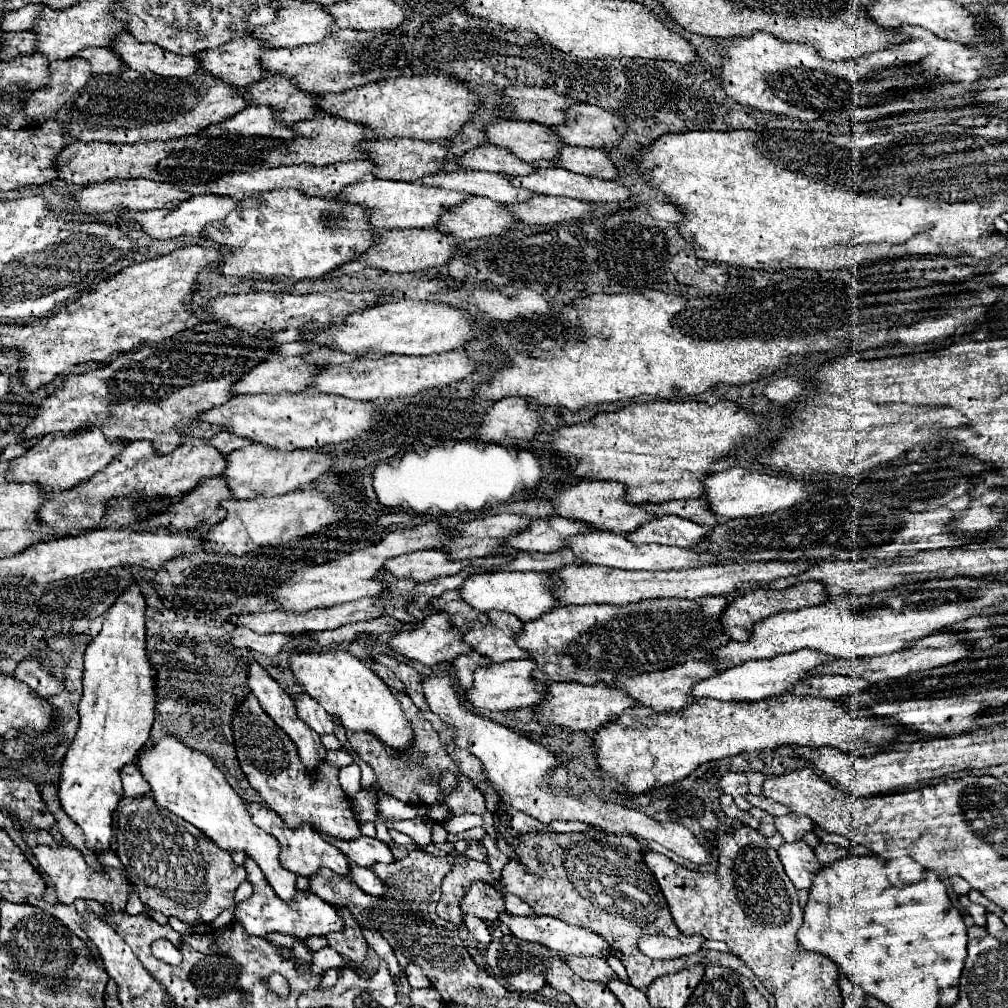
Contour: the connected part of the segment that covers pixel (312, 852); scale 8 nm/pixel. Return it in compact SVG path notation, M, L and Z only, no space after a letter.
M248 802L248 812L250 812L254 824L258 824L262 830L266 830L266 832L270 832L272 836L276 836L276 840L278 840L280 846L282 846L280 862L282 862L282 866L286 866L290 872L308 878L308 876L312 876L320 866L326 866L326 868L330 868L332 872L336 872L336 874L340 874L340 876L348 876L348 860L346 860L346 856L344 856L336 846L332 846L330 842L322 840L322 836L320 836L312 826L302 824L302 826L290 830L290 828L286 826L286 822L282 822L282 818L278 818L278 814L274 814L272 810L268 810L266 806L262 806L262 804L258 804L258 802Z

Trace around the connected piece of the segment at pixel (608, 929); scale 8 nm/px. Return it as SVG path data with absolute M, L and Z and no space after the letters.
M590 826L588 832L534 832L518 836L514 850L520 864L504 866L504 890L520 896L536 914L548 914L572 926L586 926L596 934L602 934L602 938L610 942L610 950L618 950L618 954L622 954L620 962L624 964L632 986L646 990L654 978L674 974L698 962L706 966L728 966L748 980L756 980L752 970L734 954L700 950L698 954L682 956L678 960L652 960L638 950L640 936L678 936L678 928L654 874L642 860L642 850L646 850L646 846L642 846L634 836L606 834L594 826Z

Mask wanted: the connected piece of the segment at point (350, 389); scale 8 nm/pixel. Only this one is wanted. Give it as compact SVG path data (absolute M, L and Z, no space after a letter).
M464 350L432 354L432 356L390 354L380 360L358 358L350 364L340 364L340 366L330 364L316 376L312 386L326 394L374 402L374 400L390 400L390 398L398 398L398 396L410 396L410 394L418 394L418 392L430 390L430 388L444 388L444 386L450 386L462 378L472 376L476 372L476 368L478 368L478 362L474 358L470 358L470 354Z

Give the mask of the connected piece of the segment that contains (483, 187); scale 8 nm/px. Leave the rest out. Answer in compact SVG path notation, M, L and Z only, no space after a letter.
M476 170L442 172L428 176L420 182L426 186L440 186L446 190L464 190L472 196L486 196L504 204L528 202L530 198L538 196L532 190L510 186L510 174L494 174L494 172L476 172Z

